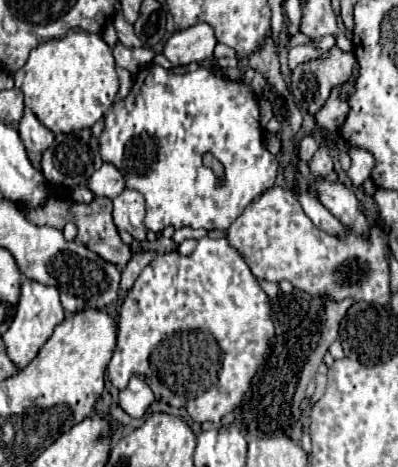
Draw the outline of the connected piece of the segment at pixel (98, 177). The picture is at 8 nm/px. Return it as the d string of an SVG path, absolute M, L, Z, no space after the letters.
M103 164L97 172L91 174L91 178L85 184L95 196L105 196L105 198L115 198L125 190L125 180L113 164Z

